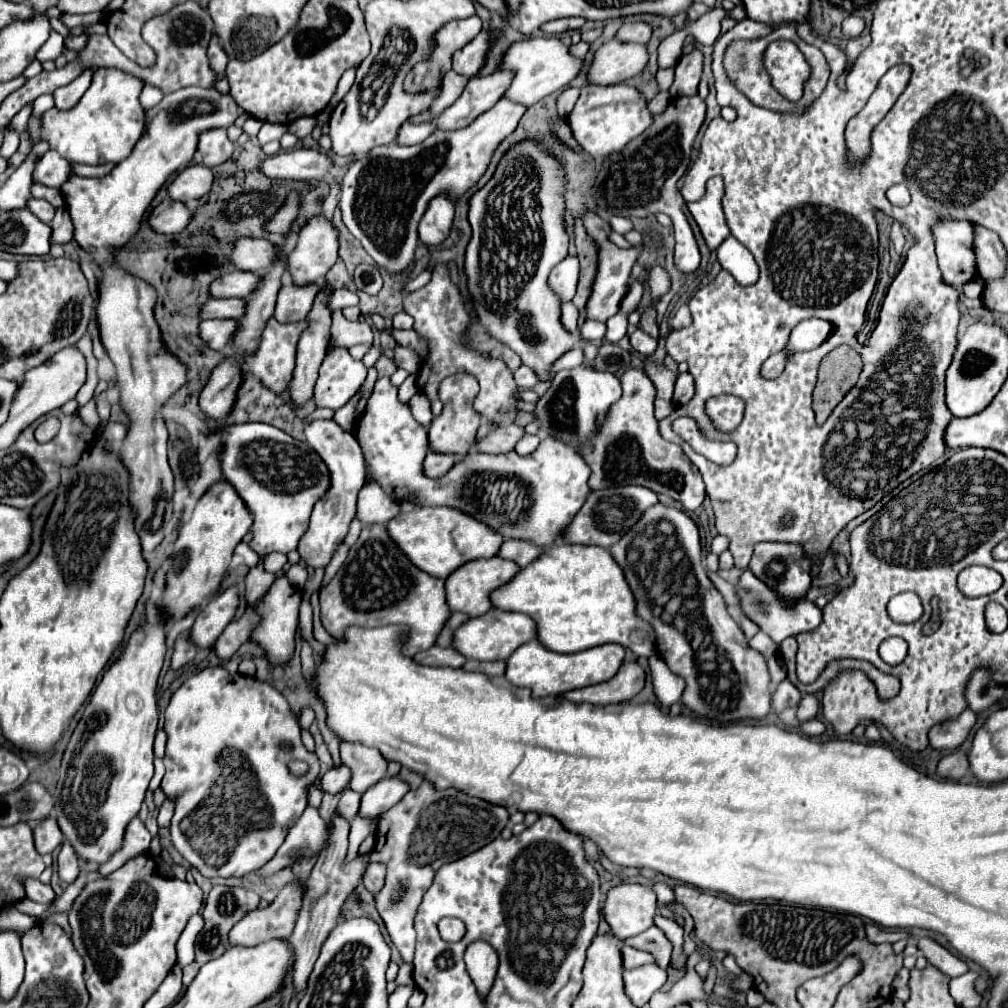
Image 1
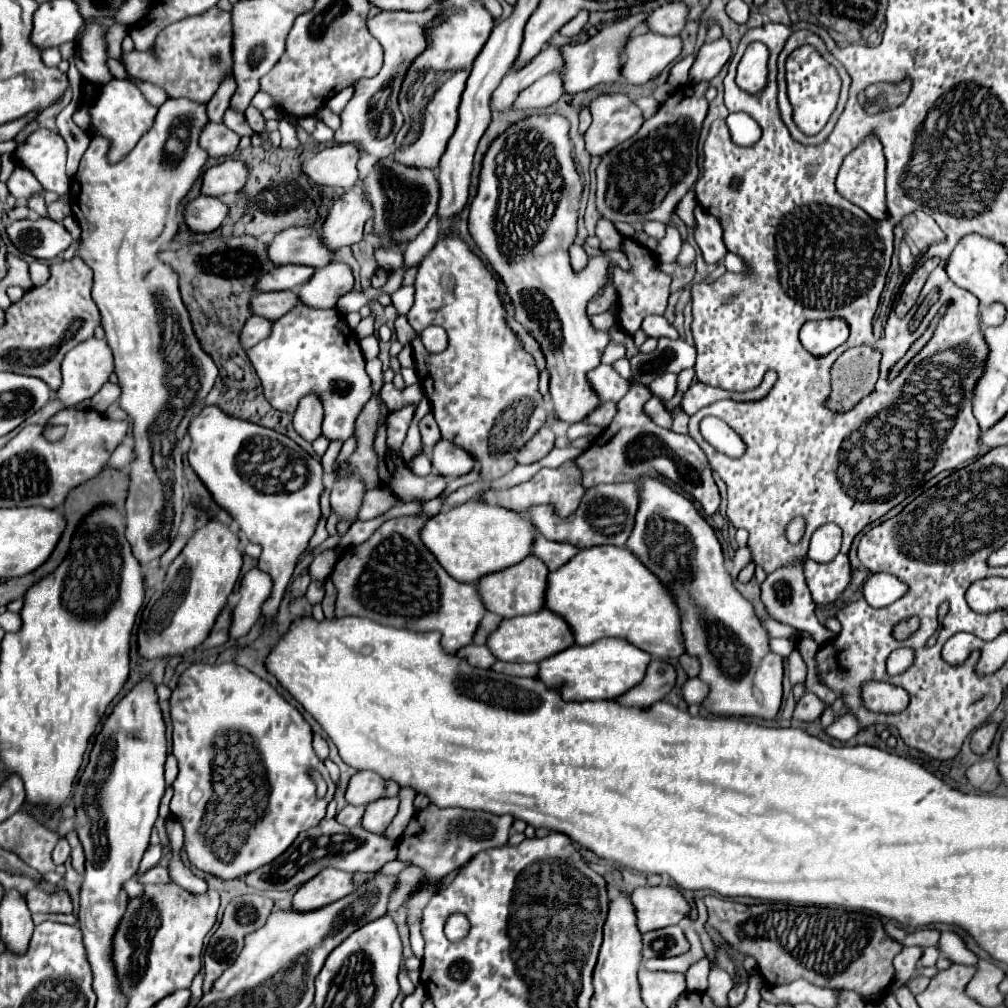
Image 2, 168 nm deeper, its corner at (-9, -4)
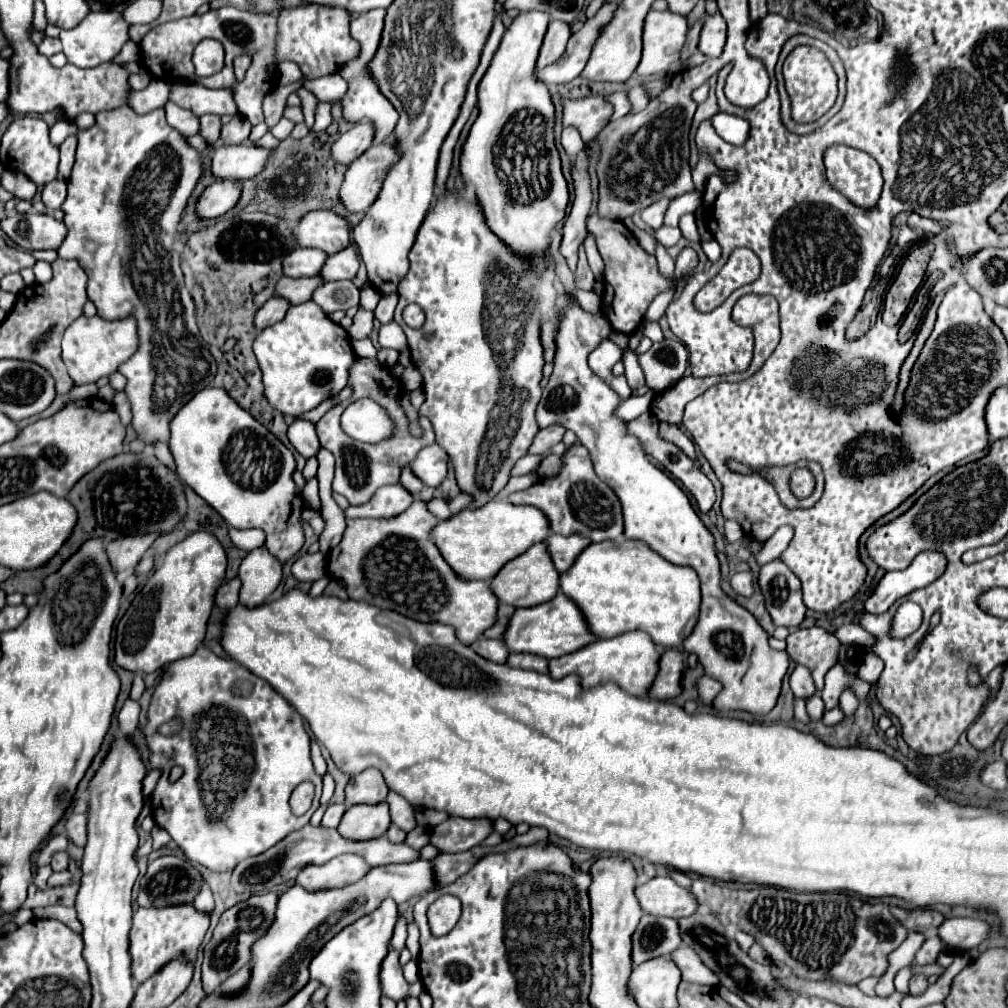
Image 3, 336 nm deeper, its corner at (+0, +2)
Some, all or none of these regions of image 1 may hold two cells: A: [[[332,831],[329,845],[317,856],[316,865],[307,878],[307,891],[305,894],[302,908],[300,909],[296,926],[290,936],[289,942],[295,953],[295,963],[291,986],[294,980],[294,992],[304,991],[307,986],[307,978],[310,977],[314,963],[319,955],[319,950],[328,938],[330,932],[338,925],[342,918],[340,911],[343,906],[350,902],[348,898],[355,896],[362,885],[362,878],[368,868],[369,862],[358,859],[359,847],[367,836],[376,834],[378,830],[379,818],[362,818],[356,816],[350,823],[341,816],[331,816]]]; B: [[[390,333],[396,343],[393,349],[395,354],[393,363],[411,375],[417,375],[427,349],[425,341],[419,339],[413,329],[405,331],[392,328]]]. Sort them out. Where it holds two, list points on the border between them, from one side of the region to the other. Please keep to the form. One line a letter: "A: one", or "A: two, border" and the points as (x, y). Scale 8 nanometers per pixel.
A: two, border (349, 823), (345, 859), (350, 861), (357, 858)
B: two, border (396, 344), (409, 347), (421, 359)

